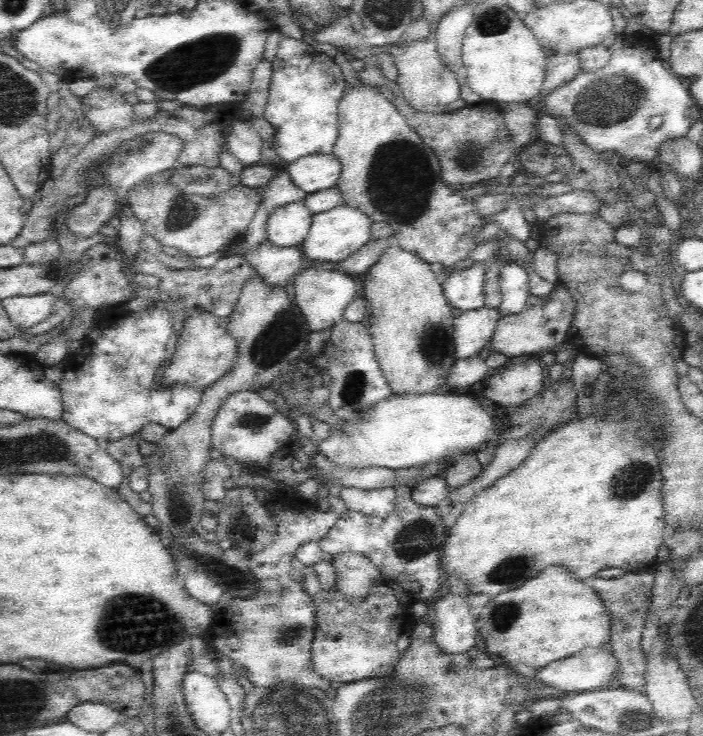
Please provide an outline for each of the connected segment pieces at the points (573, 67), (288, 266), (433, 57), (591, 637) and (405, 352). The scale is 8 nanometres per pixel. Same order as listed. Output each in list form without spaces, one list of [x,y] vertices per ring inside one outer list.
[[[548,53],[544,84],[540,88],[540,98],[544,98],[558,86],[572,80],[580,72],[582,72],[582,67],[578,53]]]
[[[267,238],[244,256],[254,265],[257,276],[275,287],[288,284],[288,280],[300,272],[302,258],[305,258],[304,251],[299,247],[276,246]]]
[[[434,36],[414,42],[412,46],[392,45],[389,49],[398,69],[395,82],[400,85],[403,98],[408,101],[412,109],[429,115],[444,112],[448,104],[460,98],[460,82],[458,81],[460,74],[456,74],[440,59],[437,49]]]
[[[547,566],[520,588],[505,590],[491,598],[481,609],[477,621],[482,624],[478,632],[480,640],[486,642],[488,654],[514,670],[522,664],[544,668],[586,646],[607,645],[612,628],[610,614],[600,596],[560,566]]]
[[[396,242],[380,254],[376,262],[366,270],[364,296],[368,304],[368,331],[372,335],[375,357],[388,381],[393,394],[425,394],[444,386],[450,368],[456,362],[453,339],[453,309],[445,299],[438,274],[432,272],[428,261],[412,251],[404,250]]]

